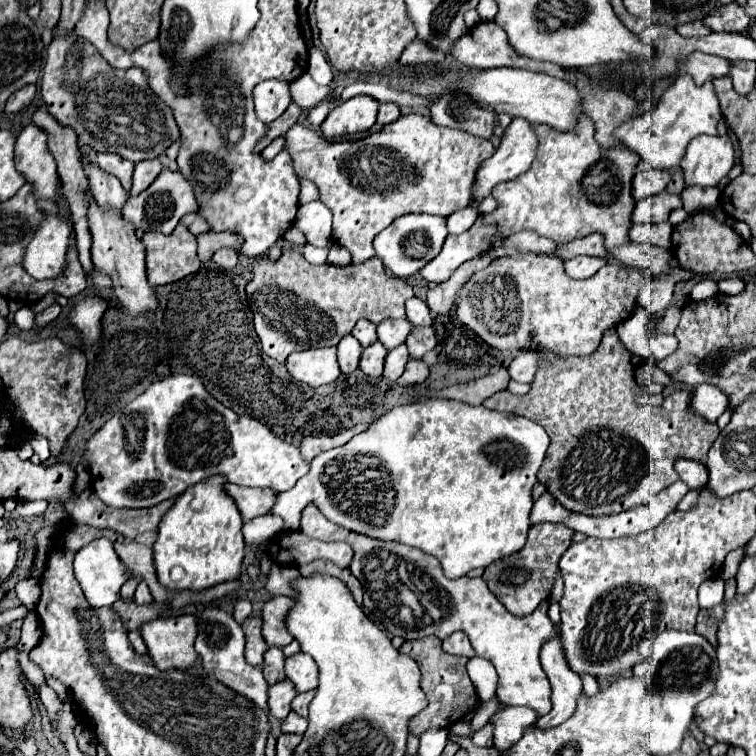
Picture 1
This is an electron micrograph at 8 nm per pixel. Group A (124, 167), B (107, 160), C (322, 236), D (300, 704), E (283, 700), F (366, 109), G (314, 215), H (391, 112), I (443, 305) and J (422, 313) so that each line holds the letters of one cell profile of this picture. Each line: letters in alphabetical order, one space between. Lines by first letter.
A B
C G
D
E
F
H
I
J

